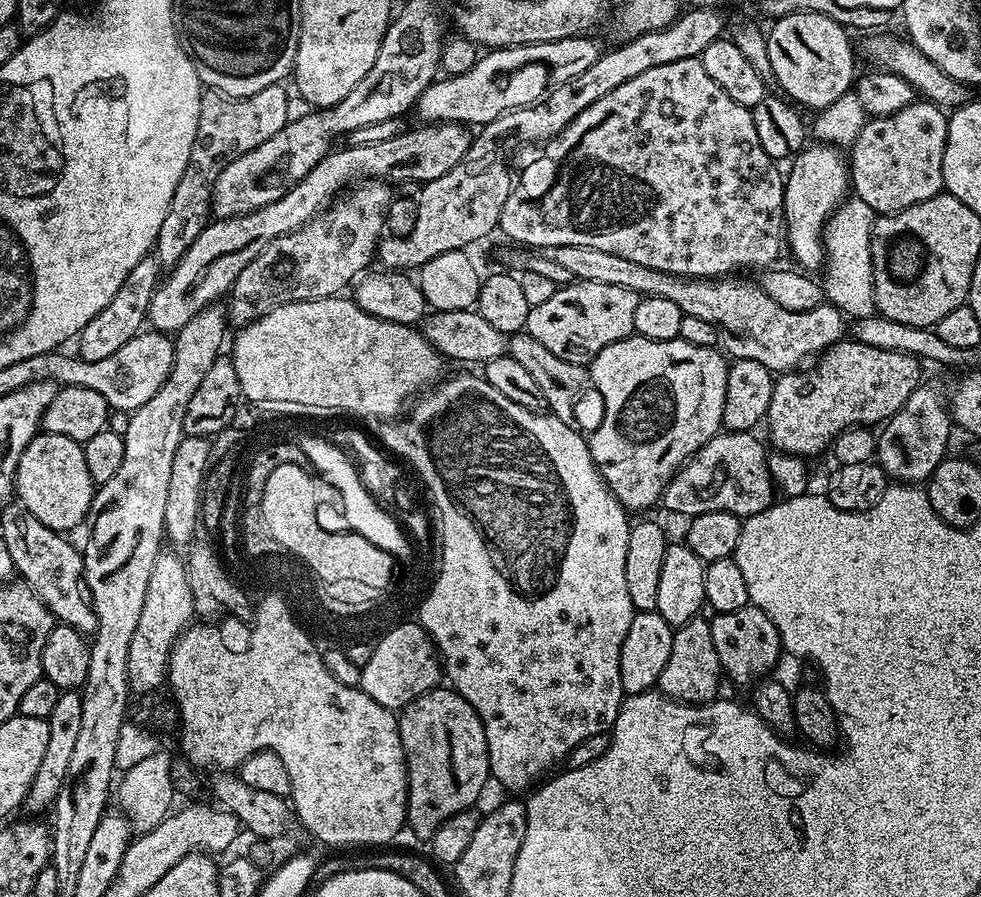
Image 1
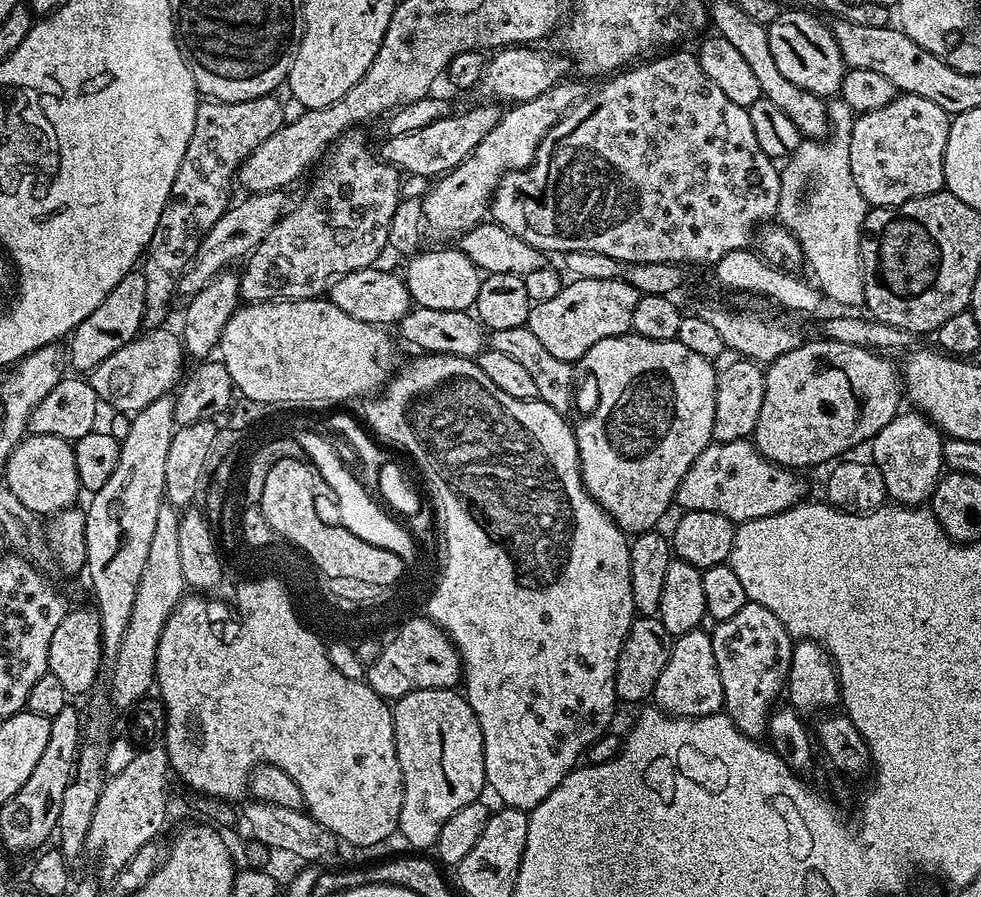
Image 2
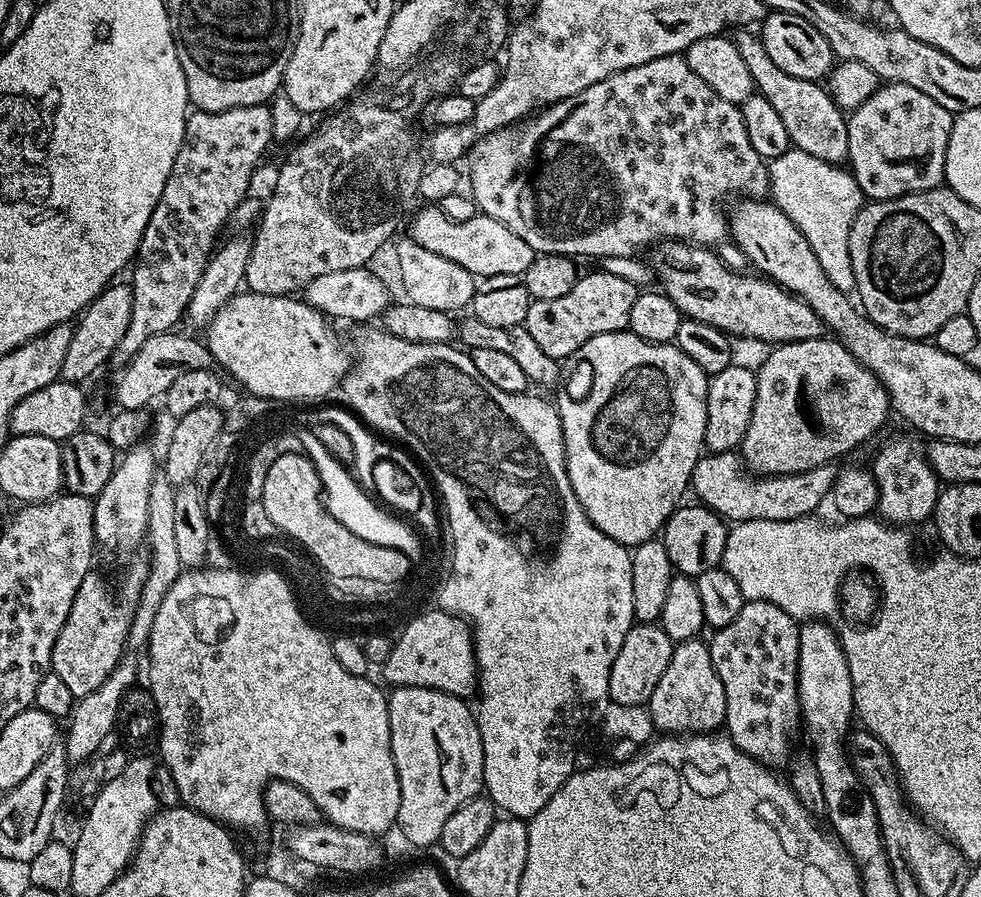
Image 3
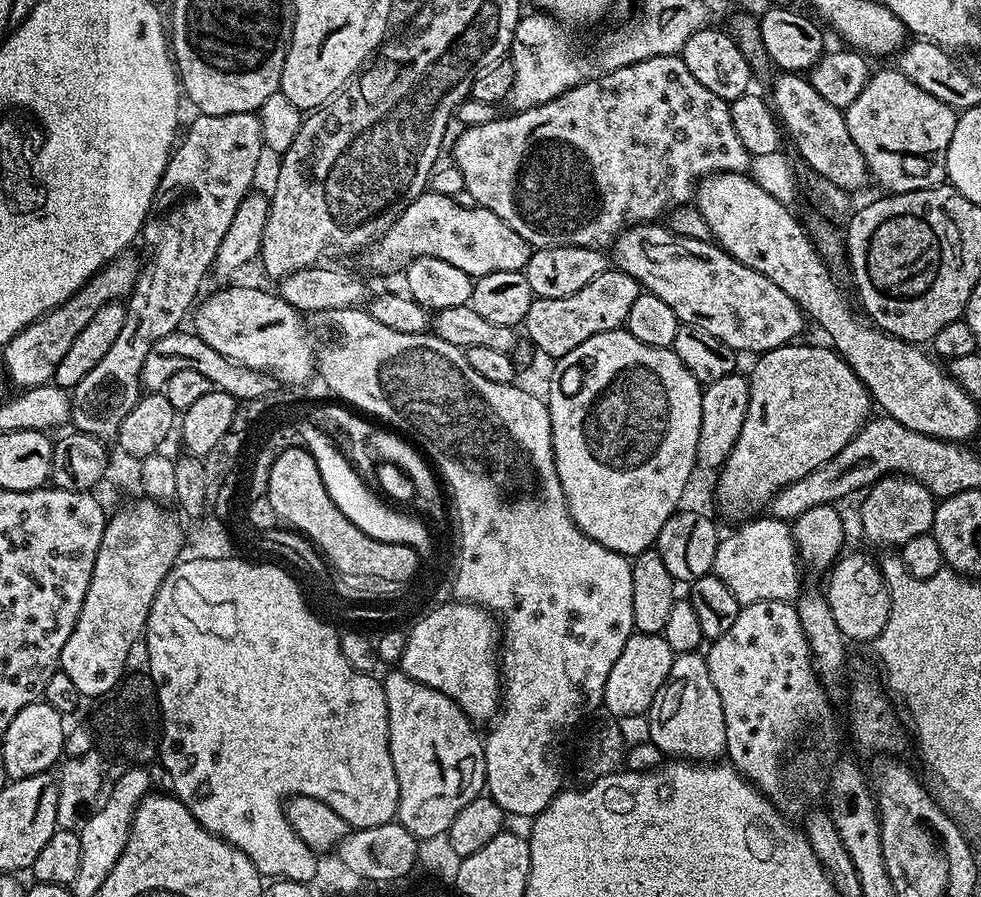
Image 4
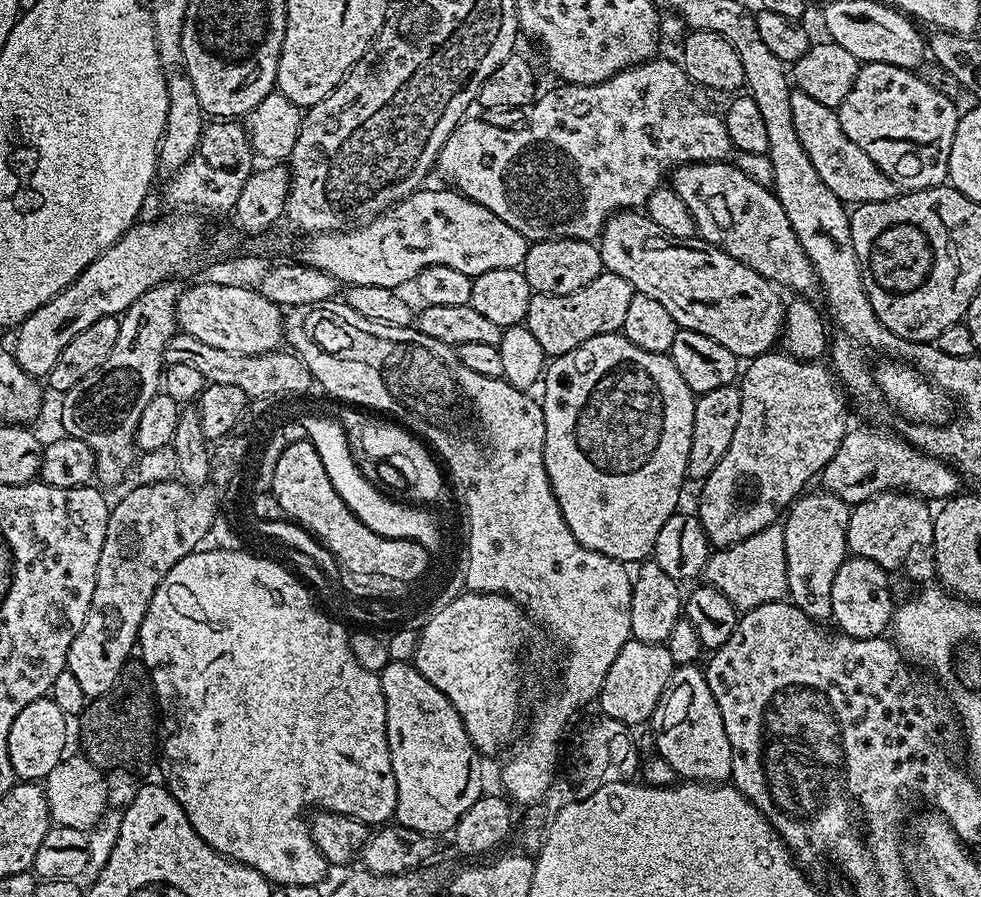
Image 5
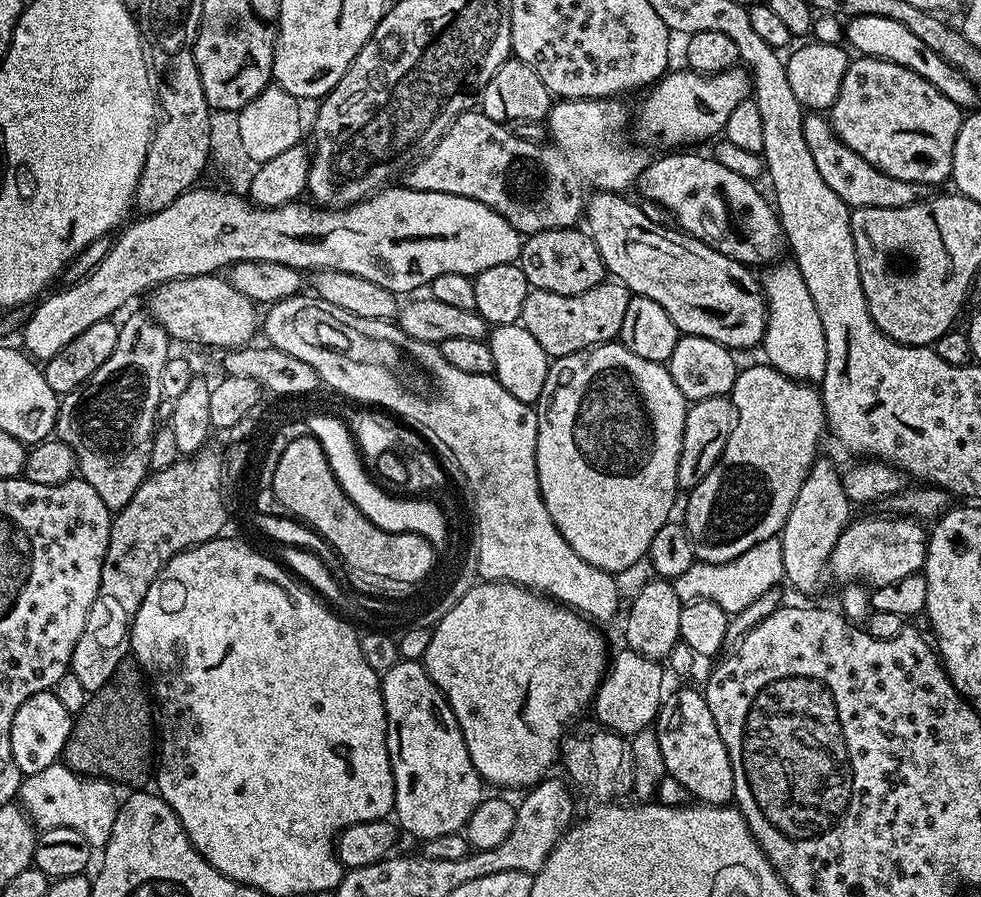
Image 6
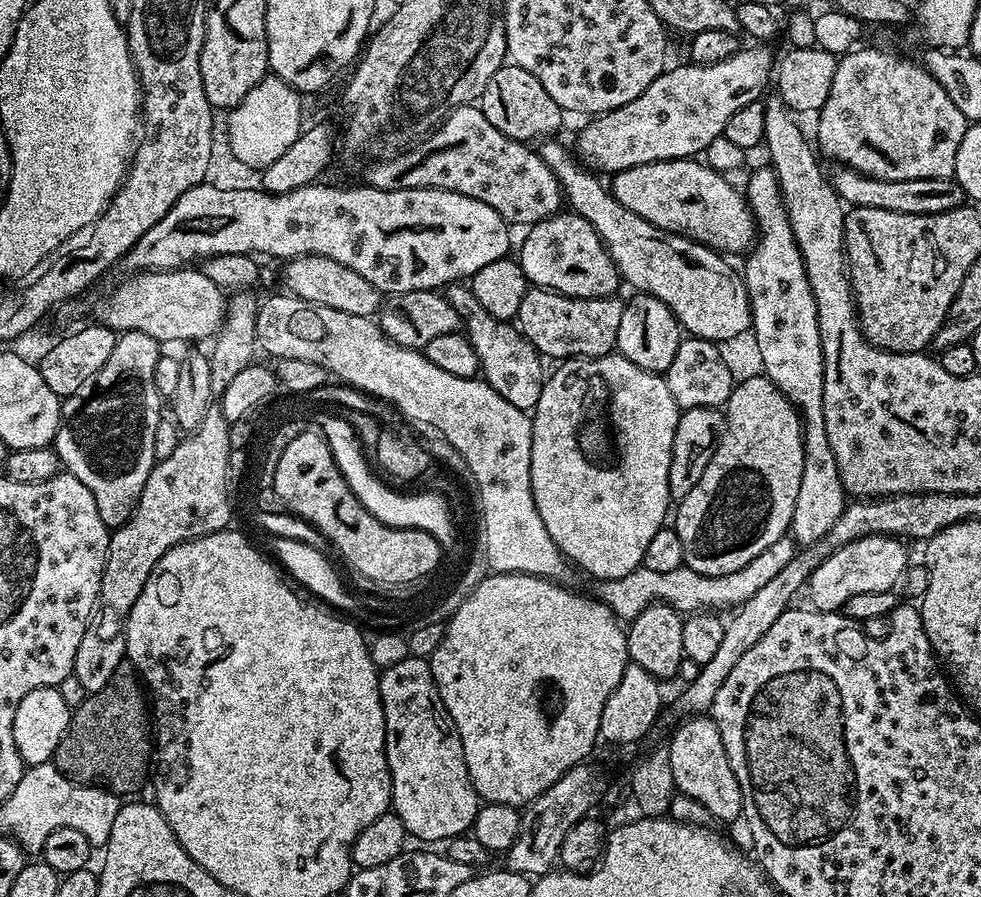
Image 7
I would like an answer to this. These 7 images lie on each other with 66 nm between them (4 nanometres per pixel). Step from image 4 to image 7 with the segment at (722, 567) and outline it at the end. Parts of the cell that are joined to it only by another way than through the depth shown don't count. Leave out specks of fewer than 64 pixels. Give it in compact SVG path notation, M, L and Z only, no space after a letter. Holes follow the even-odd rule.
M779 540L774 542L774 546L766 546L762 554L758 554L756 558L750 558L746 566L742 566L740 570L734 570L732 574L703 576L683 566L678 570L666 570L666 574L658 574L658 570L641 566L622 578L599 581L598 596L605 606L624 622L631 622L634 618L638 618L638 614L646 610L646 606L657 602L668 604L681 614L691 614L701 610L720 610L716 609L720 607L731 609L733 606L745 604L754 595L754 590L762 590L762 586L766 586L766 582L770 582L770 578L774 578L774 574L782 570L784 561L791 560L793 555L793 545Z

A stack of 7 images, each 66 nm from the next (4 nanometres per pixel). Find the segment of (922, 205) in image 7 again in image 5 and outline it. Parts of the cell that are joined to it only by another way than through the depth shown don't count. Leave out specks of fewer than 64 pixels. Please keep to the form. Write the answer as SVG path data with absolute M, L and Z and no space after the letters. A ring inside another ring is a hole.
M793 91L790 110L794 110L794 130L798 130L798 142L802 142L802 150L806 150L810 162L814 162L818 178L822 178L822 182L826 182L826 186L830 186L830 190L834 190L836 197L843 200L845 205L886 202L900 195L900 185L878 170L866 150L861 150L856 143L850 142L850 138L846 138L837 109L822 106L822 102L814 102L810 94Z

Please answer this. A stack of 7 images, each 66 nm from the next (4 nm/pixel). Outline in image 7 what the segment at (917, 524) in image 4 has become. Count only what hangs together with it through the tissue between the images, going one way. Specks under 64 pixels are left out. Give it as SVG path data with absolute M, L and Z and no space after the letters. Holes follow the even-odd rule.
M879 534L862 536L832 552L808 577L806 593L812 599L811 607L818 612L834 612L843 609L845 602L856 594L893 591L908 564L908 548L904 544L907 543L903 539Z

